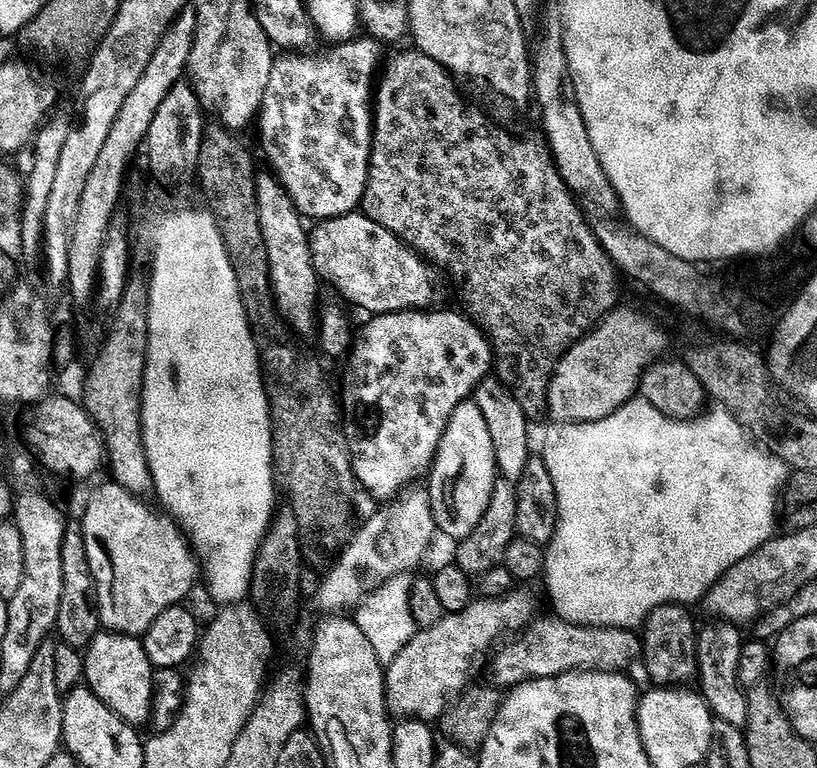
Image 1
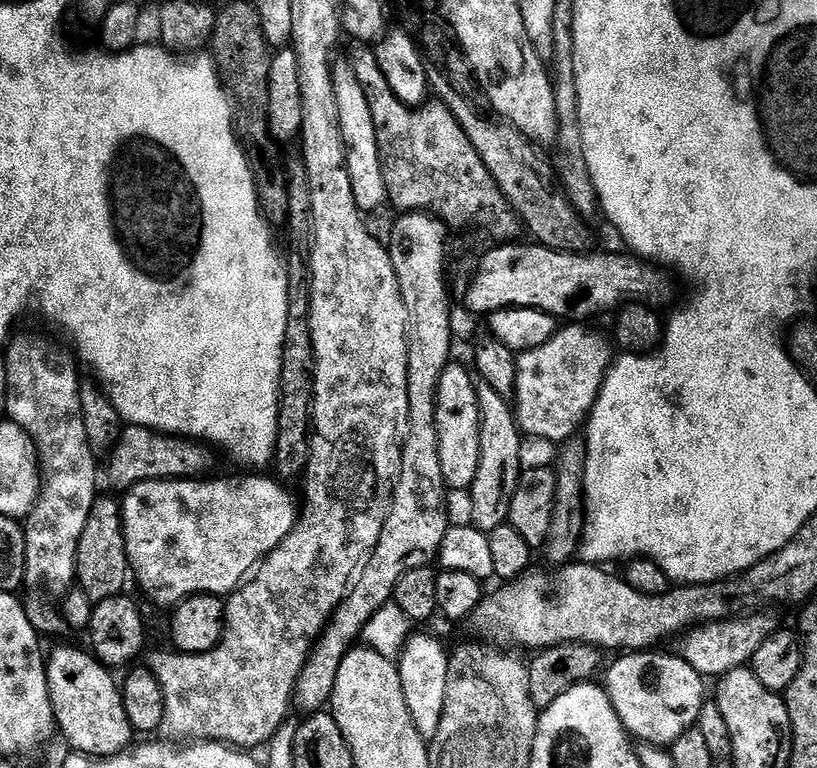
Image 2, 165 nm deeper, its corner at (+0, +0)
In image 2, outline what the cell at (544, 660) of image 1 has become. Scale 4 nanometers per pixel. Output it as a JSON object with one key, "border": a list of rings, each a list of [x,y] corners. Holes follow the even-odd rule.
{"border":[[[745,614],[739,618],[701,624],[683,637],[682,659],[702,678],[721,678],[736,669],[743,669],[754,658],[755,651],[774,633],[768,614]]]}

